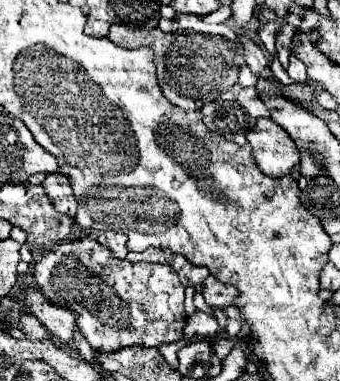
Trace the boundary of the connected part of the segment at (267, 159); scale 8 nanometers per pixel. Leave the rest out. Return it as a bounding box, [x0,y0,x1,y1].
[247,118,299,178]

